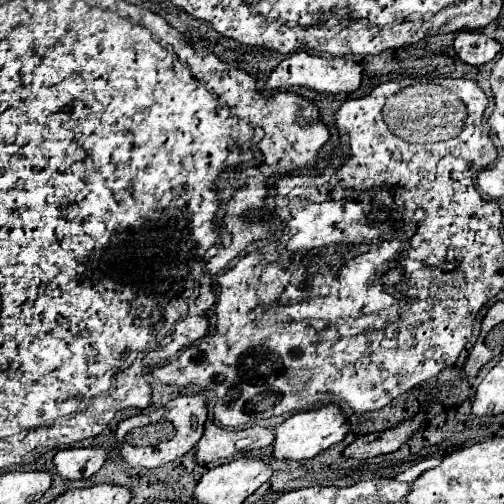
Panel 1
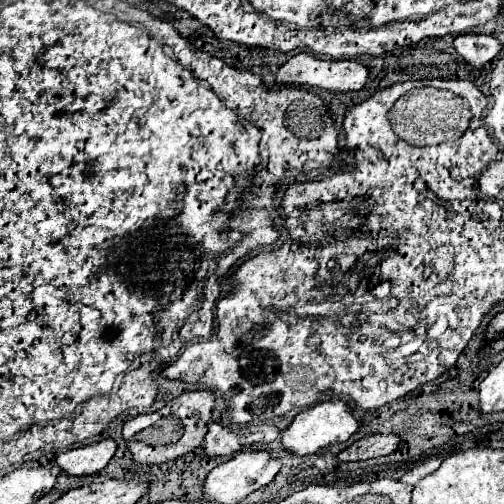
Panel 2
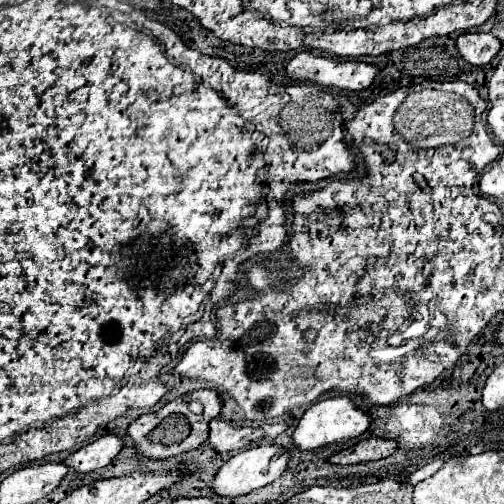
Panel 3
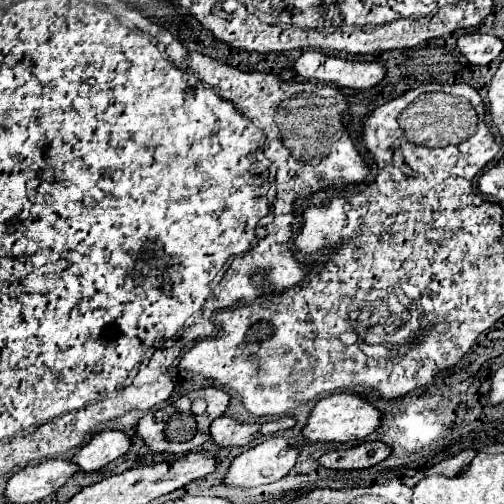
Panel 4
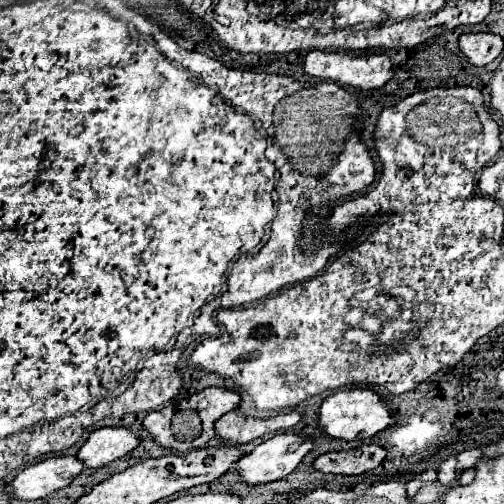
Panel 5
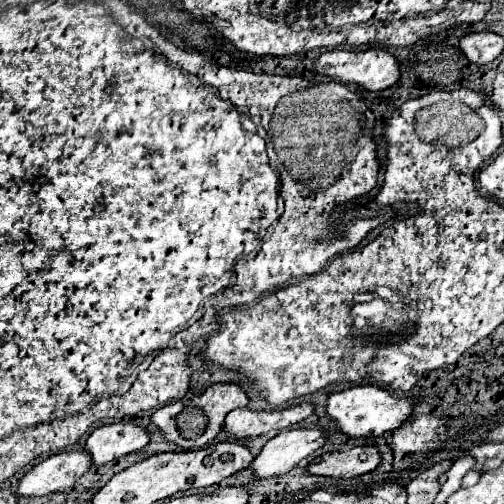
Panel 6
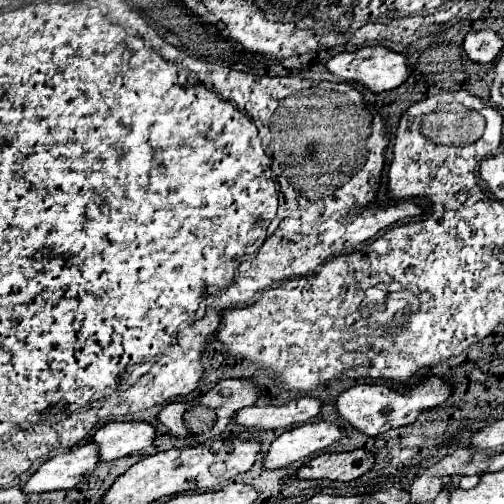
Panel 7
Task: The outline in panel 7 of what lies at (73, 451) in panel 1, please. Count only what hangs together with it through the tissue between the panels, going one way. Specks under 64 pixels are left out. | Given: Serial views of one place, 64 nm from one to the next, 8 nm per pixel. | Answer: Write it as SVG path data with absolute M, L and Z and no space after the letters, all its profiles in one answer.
M142 420L108 422L94 434L94 444L100 448L100 460L116 460L132 452L148 448L156 438L156 428Z

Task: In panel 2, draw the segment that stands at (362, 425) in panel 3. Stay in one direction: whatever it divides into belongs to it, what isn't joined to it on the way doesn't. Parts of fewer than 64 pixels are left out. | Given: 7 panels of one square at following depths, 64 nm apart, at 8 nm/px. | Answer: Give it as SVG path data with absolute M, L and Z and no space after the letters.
M334 398L328 402L320 402L304 412L300 412L294 422L290 424L290 428L282 430L282 446L298 456L306 456L306 454L314 454L320 448L326 448L334 442L346 442L354 432L360 430L360 420L352 414L350 406L346 404L346 400Z

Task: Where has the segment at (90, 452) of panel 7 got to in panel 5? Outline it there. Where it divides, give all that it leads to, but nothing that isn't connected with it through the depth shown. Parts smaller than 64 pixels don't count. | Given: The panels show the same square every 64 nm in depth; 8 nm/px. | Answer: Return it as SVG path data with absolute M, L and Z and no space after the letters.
M52 456L24 468L12 482L18 500L46 498L48 494L66 488L84 470L78 456Z

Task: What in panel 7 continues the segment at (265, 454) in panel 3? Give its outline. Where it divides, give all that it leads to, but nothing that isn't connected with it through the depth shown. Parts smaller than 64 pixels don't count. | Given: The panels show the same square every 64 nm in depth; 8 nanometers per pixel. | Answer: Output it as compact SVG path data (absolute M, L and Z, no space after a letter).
M334 422L302 424L290 432L284 432L282 436L278 436L272 442L270 452L264 460L264 468L276 470L276 468L288 466L288 464L292 464L308 454L330 448L332 444L336 444L342 438L346 438L346 434Z

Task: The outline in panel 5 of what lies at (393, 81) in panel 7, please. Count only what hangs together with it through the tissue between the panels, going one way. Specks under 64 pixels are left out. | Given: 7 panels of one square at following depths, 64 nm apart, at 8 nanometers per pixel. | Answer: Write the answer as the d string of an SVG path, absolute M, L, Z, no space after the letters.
M314 50L306 56L304 70L312 76L362 90L382 88L394 76L392 62L386 54L350 56L346 52Z

